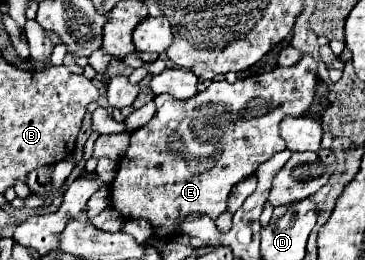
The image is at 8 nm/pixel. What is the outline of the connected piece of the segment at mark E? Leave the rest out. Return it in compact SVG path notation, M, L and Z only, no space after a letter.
M303 55L291 67L277 67L243 81L213 81L203 93L197 93L187 101L157 95L157 111L153 119L131 133L129 149L123 155L117 175L111 183L111 206L125 217L149 219L153 233L165 239L181 233L181 215L205 213L211 219L217 219L219 213L227 211L227 197L233 185L253 175L261 163L285 149L285 141L279 137L279 121L287 115L303 115L309 109L315 95L315 81L317 61L311 55Z

